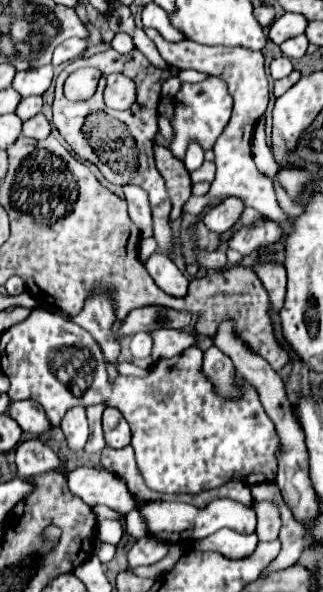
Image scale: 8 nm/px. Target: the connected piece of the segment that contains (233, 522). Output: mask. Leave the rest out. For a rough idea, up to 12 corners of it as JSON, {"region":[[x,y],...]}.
{"region":[[152,501],[139,508],[148,535],[198,541],[222,527],[250,535],[252,507]]}

